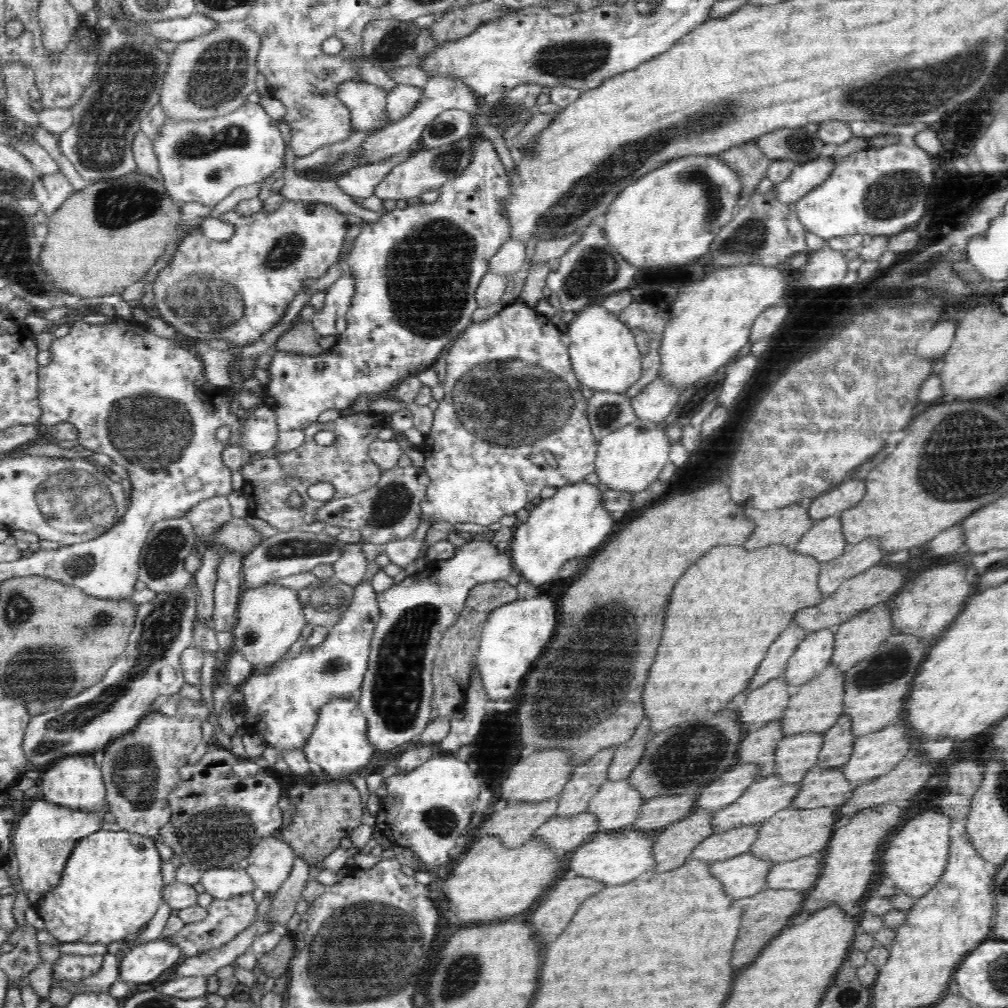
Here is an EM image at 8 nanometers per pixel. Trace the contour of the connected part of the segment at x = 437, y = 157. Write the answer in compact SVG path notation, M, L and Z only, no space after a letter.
M473 117L472 126L474 126L474 132L470 132L466 138L461 138L452 144L430 148L430 150L414 149L414 153L408 157L408 160L394 166L390 174L375 188L374 195L383 201L397 201L403 198L409 200L428 190L440 190L446 182L460 177L472 162L472 154L474 154L472 144L482 136L480 132L476 132L476 117Z

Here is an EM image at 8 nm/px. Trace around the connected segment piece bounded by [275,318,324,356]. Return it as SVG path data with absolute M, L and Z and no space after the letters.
M298 318L295 324L275 342L275 348L278 351L318 356L324 350L314 336L316 332L313 324L308 320Z

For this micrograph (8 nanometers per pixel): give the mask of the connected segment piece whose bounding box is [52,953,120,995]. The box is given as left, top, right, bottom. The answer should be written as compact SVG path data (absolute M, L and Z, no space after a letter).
M106 953L101 969L90 976L82 978L78 982L66 982L65 980L55 980L52 974L54 986L69 988L73 995L82 994L82 992L100 992L100 990L109 990L110 987L119 979L120 962L114 954Z

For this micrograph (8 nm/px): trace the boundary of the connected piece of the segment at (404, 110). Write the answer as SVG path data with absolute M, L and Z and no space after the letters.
M396 85L392 90L386 94L386 124L402 120L404 116L408 116L408 112L412 112L416 108L416 102L422 96L422 88L412 85Z

